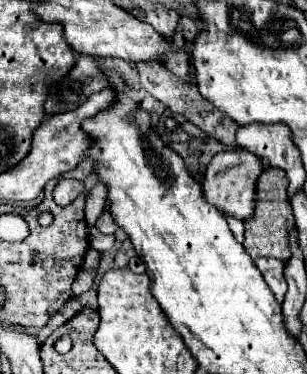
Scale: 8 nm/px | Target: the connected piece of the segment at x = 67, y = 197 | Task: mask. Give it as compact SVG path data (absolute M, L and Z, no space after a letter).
M61 179L53 191L53 197L59 205L69 205L79 193L83 193L83 183L73 179Z

